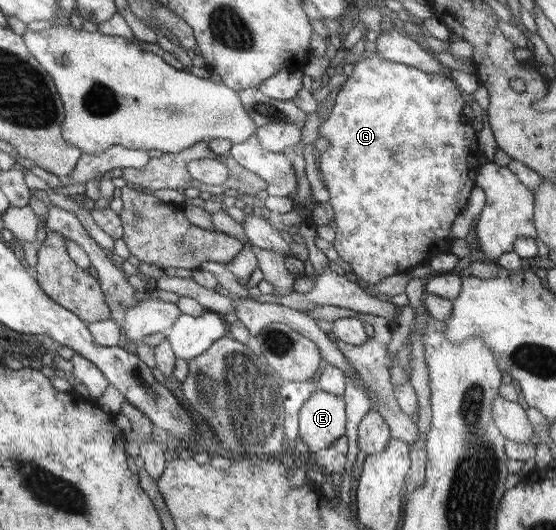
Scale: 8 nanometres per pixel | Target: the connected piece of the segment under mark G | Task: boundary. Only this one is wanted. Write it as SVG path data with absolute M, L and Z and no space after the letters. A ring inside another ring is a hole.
M377 53L359 58L352 65L352 73L345 79L343 85L340 86L340 91L335 95L335 103L327 120L317 128L319 138L329 141L329 148L319 153L316 168L319 168L318 173L323 176L322 183L328 191L328 204L333 208L335 235L331 245L336 250L337 257L351 267L357 280L361 279L372 286L387 275L403 274L408 272L413 265L427 264L432 257L450 251L447 233L449 233L451 221L465 209L469 191L473 189L473 179L476 179L475 173L469 173L469 171L477 169L479 165L477 157L480 156L480 152L477 145L477 131L471 129L467 119L461 117L463 105L465 105L461 99L461 93L455 87L455 83L447 79L447 76L424 73L423 70L415 69L413 66L387 61Z

